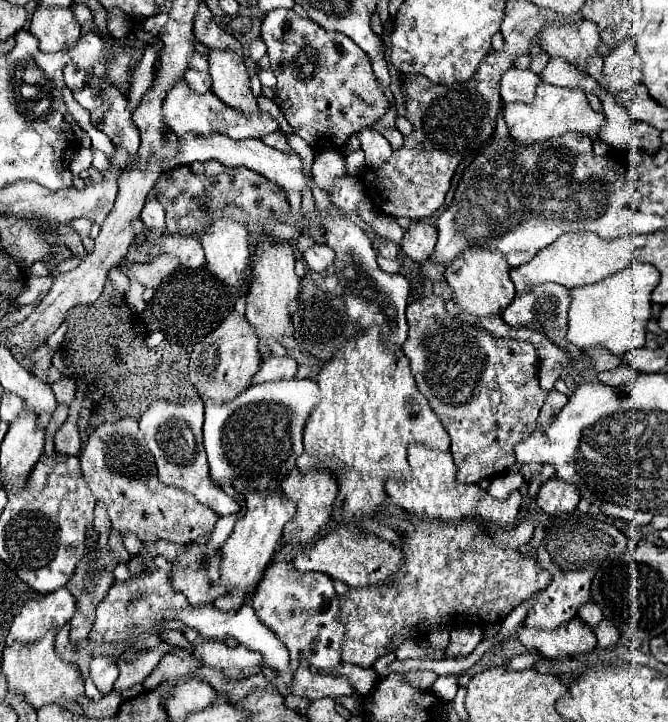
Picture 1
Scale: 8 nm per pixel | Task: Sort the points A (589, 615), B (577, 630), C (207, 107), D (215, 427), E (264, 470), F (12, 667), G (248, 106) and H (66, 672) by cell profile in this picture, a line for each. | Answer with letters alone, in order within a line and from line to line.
A
B
C
D E
F H
G

